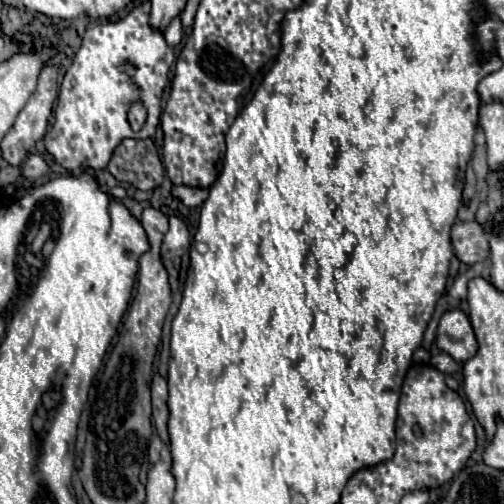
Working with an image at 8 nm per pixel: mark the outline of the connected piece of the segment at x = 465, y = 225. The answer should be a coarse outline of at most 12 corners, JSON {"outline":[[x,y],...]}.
{"outline":[[476,222],[452,226],[458,260],[472,266],[488,258],[488,232]]}

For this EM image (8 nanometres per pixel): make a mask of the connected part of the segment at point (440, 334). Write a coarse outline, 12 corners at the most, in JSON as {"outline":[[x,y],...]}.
{"outline":[[462,310],[444,312],[436,346],[458,362],[478,344]]}

